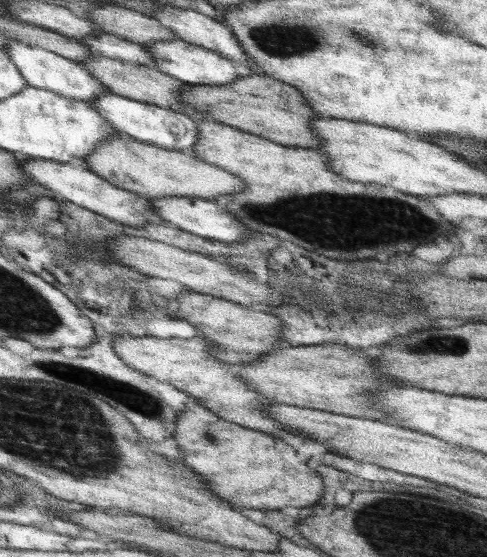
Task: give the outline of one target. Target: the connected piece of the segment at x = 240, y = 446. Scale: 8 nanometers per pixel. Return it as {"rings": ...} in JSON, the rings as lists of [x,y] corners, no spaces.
{"rings":[[[195,401],[186,403],[185,409],[183,411],[177,412],[177,419],[175,419],[175,429],[171,438],[175,438],[177,440],[177,444],[179,444],[179,449],[181,449],[181,455],[177,457],[179,462],[183,462],[185,465],[193,468],[197,472],[197,474],[203,474],[205,478],[208,479],[209,490],[213,490],[215,494],[227,500],[228,503],[233,504],[235,507],[246,507],[248,509],[260,509],[264,511],[273,511],[279,510],[285,507],[295,507],[295,508],[309,508],[314,505],[320,503],[320,500],[324,497],[324,478],[315,469],[309,469],[305,463],[301,463],[299,459],[297,459],[297,451],[291,447],[291,445],[287,445],[287,443],[283,443],[281,439],[275,439],[275,437],[269,437],[268,432],[254,430],[253,428],[243,427],[241,424],[233,423],[230,420],[221,419],[220,416],[216,414],[216,412],[209,410],[203,406],[203,404]]]}

